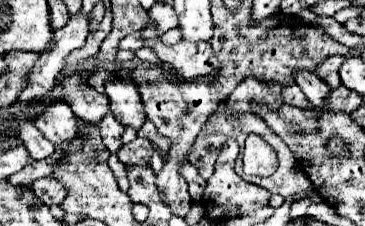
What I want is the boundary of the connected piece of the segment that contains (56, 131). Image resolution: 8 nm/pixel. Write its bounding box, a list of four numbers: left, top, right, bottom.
[34,101,78,147]

